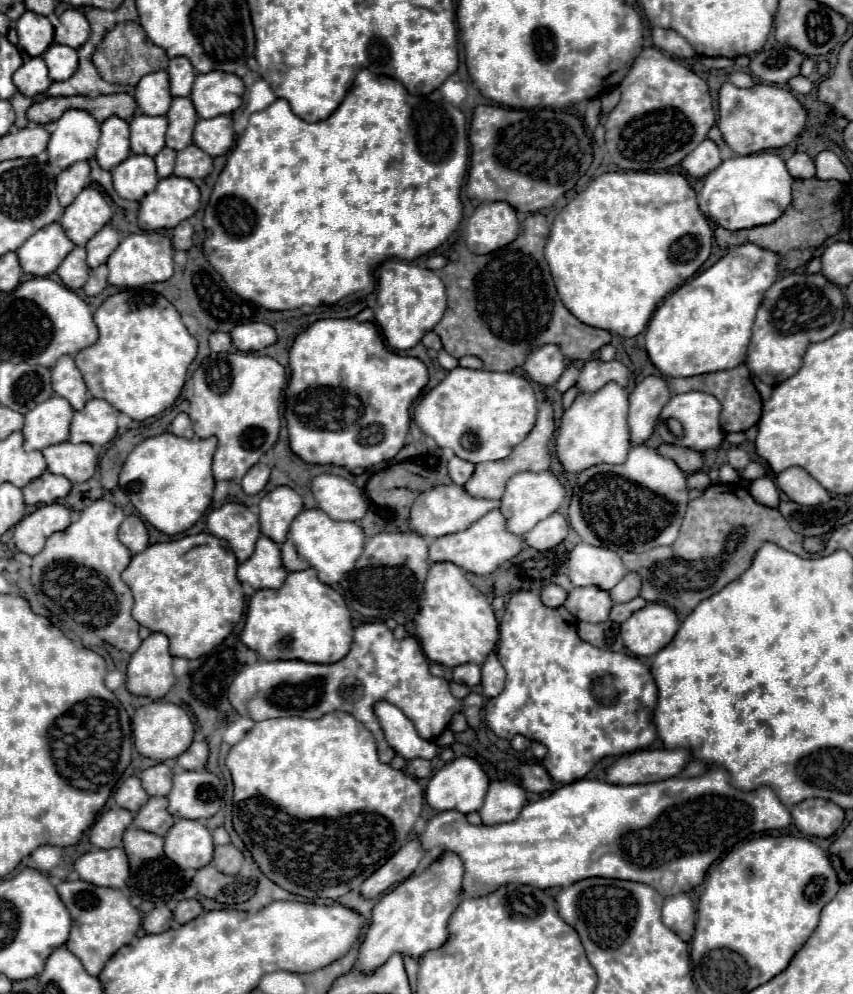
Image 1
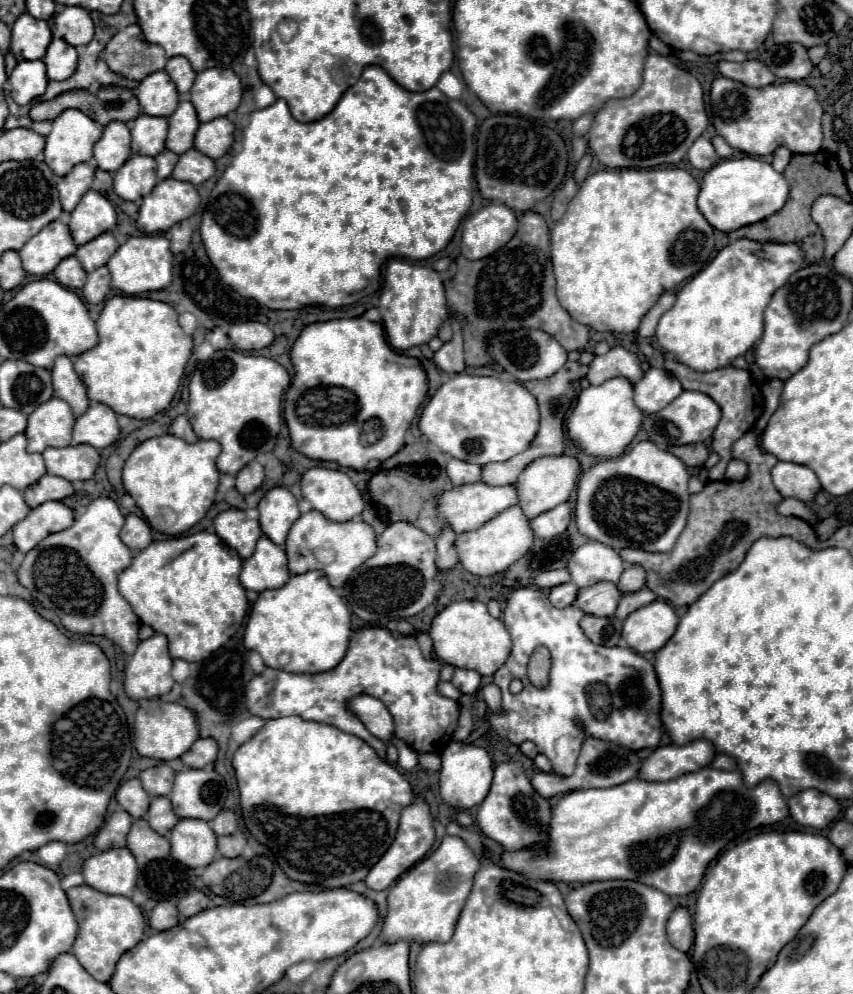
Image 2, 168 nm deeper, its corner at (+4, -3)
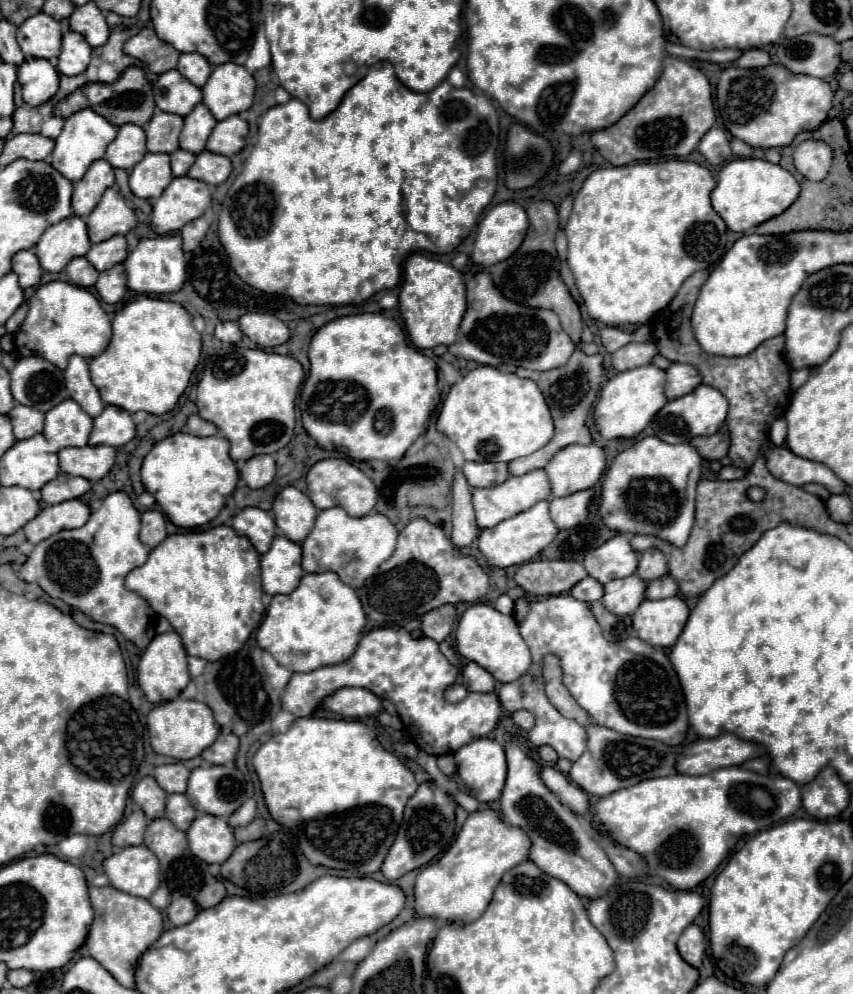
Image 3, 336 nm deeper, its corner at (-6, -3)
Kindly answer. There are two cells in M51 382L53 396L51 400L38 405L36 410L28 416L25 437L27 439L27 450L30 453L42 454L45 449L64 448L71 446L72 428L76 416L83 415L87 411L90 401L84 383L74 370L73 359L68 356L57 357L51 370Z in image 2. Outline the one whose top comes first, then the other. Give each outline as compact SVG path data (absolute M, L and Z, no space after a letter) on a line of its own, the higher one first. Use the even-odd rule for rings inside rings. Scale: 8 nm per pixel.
M68 356L57 357L51 370L53 397L66 401L75 416L87 411L90 401L84 383L74 370L73 359Z
M58 397L38 405L28 416L25 437L30 453L42 454L45 449L71 446L76 416L66 401Z

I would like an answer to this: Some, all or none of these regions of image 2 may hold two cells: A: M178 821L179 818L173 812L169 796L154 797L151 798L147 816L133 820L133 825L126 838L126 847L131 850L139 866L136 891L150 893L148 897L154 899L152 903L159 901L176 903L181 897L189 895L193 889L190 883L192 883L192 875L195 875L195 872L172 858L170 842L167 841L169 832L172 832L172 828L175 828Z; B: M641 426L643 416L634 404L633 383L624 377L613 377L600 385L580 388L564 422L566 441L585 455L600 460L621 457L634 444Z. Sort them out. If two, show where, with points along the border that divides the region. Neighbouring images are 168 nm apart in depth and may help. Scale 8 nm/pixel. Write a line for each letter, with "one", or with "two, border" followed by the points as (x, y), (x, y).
A: two, border (143, 817), (154, 831), (166, 836)
B: one

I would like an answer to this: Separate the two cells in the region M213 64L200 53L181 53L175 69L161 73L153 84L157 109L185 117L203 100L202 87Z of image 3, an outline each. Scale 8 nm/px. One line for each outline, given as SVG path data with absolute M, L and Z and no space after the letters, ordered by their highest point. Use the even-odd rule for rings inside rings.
M181 53L175 68L190 84L202 88L212 74L213 64L200 53Z
M171 69L161 73L153 84L157 109L185 117L203 100L202 88L190 84L179 71Z

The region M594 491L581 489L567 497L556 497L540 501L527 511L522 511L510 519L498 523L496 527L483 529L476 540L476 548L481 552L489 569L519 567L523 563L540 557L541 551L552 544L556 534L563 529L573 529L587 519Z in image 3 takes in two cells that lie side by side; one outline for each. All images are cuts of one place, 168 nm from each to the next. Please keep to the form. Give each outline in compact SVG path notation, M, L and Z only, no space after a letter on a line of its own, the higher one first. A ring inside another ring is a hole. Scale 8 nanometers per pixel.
M581 489L567 497L556 497L549 500L549 513L554 524L563 529L573 529L587 519L594 491Z
M549 500L540 501L527 511L522 511L510 519L498 523L496 527L483 529L476 540L476 548L481 552L489 569L519 567L523 563L540 557L541 551L552 544L556 534L560 532L549 513Z

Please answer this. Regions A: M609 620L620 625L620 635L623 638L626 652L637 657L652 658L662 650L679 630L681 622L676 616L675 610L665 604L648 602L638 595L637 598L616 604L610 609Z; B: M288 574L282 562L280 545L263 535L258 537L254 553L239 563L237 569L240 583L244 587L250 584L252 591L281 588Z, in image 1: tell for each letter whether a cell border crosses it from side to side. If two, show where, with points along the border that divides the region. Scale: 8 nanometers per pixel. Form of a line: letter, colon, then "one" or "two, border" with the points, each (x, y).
A: two, border (649, 603), (634, 611), (620, 625)
B: one

